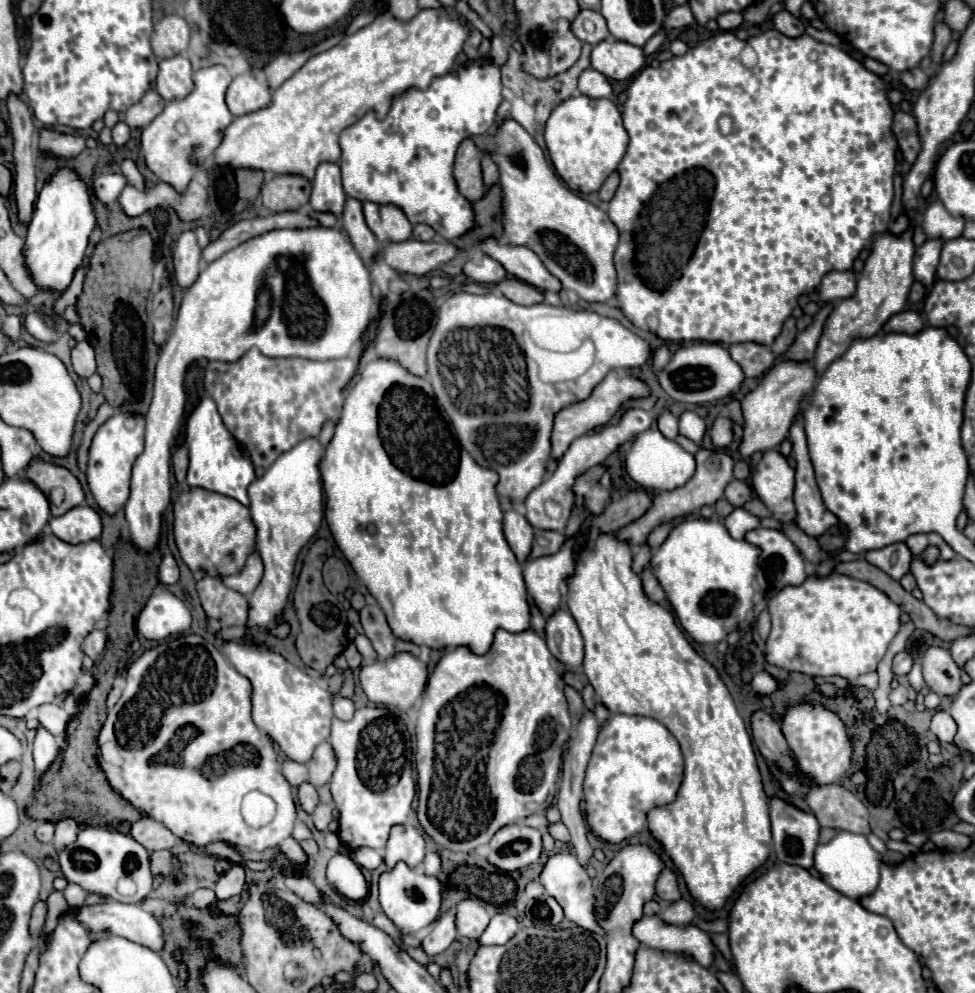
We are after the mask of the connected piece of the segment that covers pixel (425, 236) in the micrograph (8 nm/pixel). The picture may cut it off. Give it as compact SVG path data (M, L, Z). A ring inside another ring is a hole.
M416 224L412 238L426 242L426 240L434 240L434 238L436 238L436 232L434 232L428 224Z

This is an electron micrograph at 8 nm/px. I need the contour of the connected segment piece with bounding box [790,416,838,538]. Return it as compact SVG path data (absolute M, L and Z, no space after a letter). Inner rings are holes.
M802 416L796 418L792 430L790 430L790 442L792 452L796 460L796 484L794 484L794 502L796 502L796 524L808 534L818 538L826 530L838 524L838 518L826 510L822 496L816 486L814 468L808 456L806 436L804 436L804 424Z

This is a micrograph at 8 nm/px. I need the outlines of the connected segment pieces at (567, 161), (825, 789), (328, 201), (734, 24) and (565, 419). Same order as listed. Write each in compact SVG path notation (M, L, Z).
M584 94L572 96L554 108L546 122L544 138L556 172L580 194L600 190L604 180L620 164L628 144L628 134L622 126L622 116L616 104L608 98L588 98Z
M810 784L806 802L814 812L814 816L818 818L820 826L858 834L870 832L868 826L870 816L866 806L840 784L828 784L828 786Z
M322 162L316 170L316 178L312 180L312 196L310 208L320 212L340 214L346 204L346 194L342 190L340 166L334 162Z
M724 12L716 20L718 20L718 26L722 30L734 30L742 24L742 14L740 12Z
M610 372L594 390L592 394L584 400L584 402L574 402L566 408L562 408L556 418L554 418L554 428L552 428L552 458L554 460L560 460L562 454L568 450L568 446L572 444L572 440L576 440L578 436L586 434L588 430L594 430L596 426L604 426L612 416L614 412L620 408L622 402L630 400L630 398L640 398L640 396L646 396L650 390L648 386L638 380L638 378L616 378L616 372Z

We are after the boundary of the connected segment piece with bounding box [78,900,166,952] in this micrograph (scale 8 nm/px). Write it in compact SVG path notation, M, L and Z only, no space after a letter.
M110 900L106 904L98 904L98 906L80 906L78 920L84 922L90 928L90 932L96 932L96 934L110 932L112 936L122 936L122 938L142 944L154 952L162 952L166 946L164 930L160 926L160 922L150 912L142 910L142 906L138 906L138 904L122 904L122 902Z

